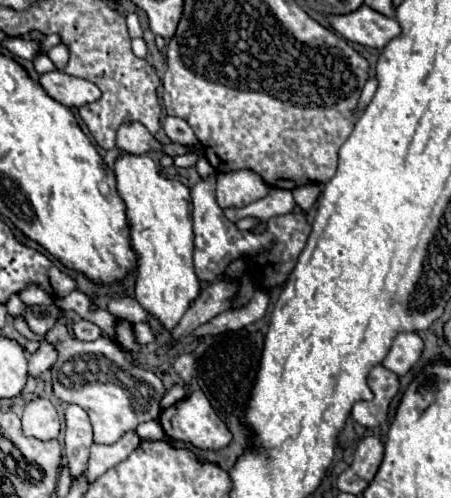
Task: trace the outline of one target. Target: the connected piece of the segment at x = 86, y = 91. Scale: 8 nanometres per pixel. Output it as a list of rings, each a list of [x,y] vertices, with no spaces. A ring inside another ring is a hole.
[[[59,70],[43,74],[39,78],[39,84],[45,88],[45,92],[51,98],[55,98],[57,102],[69,108],[81,108],[101,98],[101,90],[93,82],[77,76],[69,76]]]

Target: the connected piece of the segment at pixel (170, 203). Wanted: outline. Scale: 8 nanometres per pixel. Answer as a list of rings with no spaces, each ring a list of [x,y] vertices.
[[[121,156],[115,162],[117,192],[125,202],[127,222],[131,232],[131,246],[137,254],[135,298],[149,316],[159,320],[165,330],[173,330],[189,304],[199,296],[199,280],[193,270],[193,218],[191,218],[191,190],[181,182],[161,178],[155,162],[149,156]]]

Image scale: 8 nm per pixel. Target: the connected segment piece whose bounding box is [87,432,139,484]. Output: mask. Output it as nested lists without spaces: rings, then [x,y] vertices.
[[[127,432],[117,444],[101,446],[93,444],[91,446],[91,456],[89,456],[89,468],[87,468],[87,482],[95,482],[99,476],[103,476],[109,468],[125,460],[139,444],[139,436],[135,432]]]

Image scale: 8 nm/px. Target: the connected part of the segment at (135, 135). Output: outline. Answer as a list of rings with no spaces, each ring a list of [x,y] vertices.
[[[125,122],[125,124],[121,124],[119,130],[117,130],[115,144],[117,144],[119,150],[129,152],[129,154],[143,154],[143,152],[149,152],[149,150],[163,150],[169,156],[177,156],[177,154],[171,154],[173,144],[161,146],[149,134],[149,130],[143,124],[137,124],[137,122]]]

